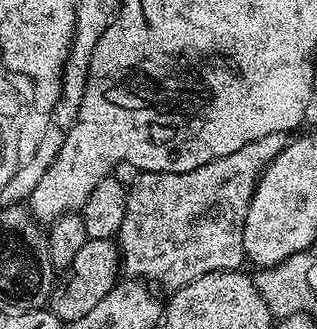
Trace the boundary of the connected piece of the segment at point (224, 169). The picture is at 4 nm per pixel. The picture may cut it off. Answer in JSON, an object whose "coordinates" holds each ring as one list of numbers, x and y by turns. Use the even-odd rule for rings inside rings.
{"coordinates":[[286,133,262,135,231,155,194,167,194,171,141,172,128,189,126,215,118,234,123,272,129,278,175,291,207,273,239,270,246,261,242,231,250,199,262,171,289,140]]}

